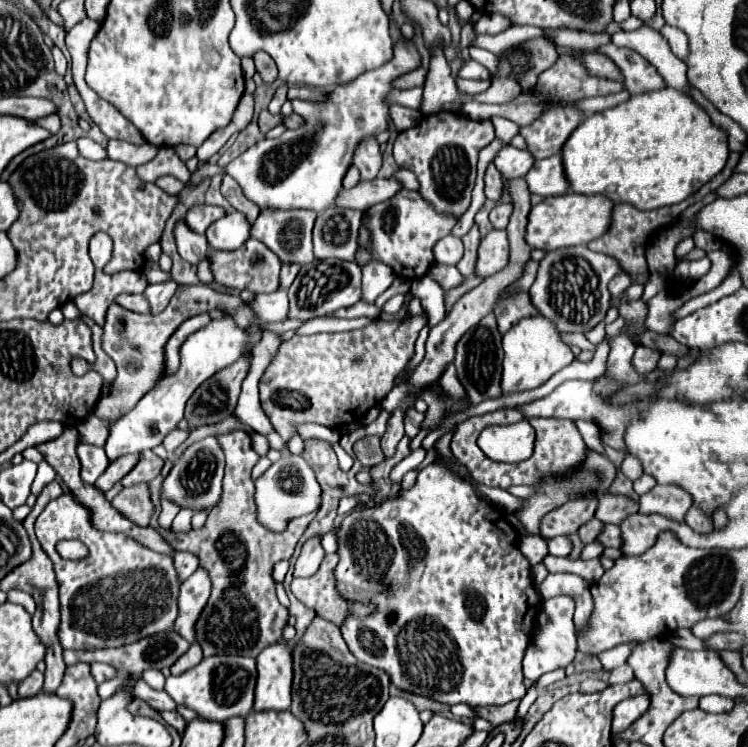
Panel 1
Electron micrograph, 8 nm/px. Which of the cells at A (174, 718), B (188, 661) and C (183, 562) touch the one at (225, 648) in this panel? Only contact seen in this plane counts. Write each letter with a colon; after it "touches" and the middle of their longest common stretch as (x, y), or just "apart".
A: apart
B: touches (200, 648)
C: touches (189, 552)

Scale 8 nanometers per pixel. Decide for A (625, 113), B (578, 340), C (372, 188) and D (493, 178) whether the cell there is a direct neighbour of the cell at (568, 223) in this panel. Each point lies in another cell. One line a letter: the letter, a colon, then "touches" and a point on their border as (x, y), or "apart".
A: touches (594, 194)
B: apart
C: apart
D: apart

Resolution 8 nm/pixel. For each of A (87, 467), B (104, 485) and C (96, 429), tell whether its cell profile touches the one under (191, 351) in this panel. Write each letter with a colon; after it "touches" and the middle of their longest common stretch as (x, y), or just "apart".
A: touches (106, 454)
B: touches (124, 454)
C: touches (108, 433)

